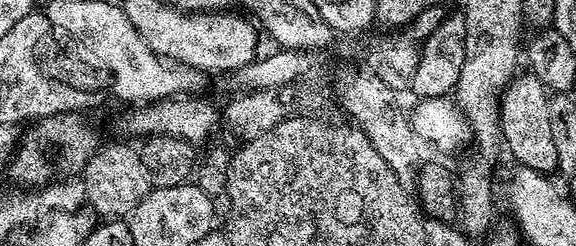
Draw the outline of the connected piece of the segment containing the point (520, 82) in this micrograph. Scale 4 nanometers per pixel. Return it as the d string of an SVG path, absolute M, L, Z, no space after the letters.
M529 70L524 71L524 76L516 75L499 96L499 130L502 143L511 151L518 167L544 174L556 171L558 160L550 126L549 92Z

